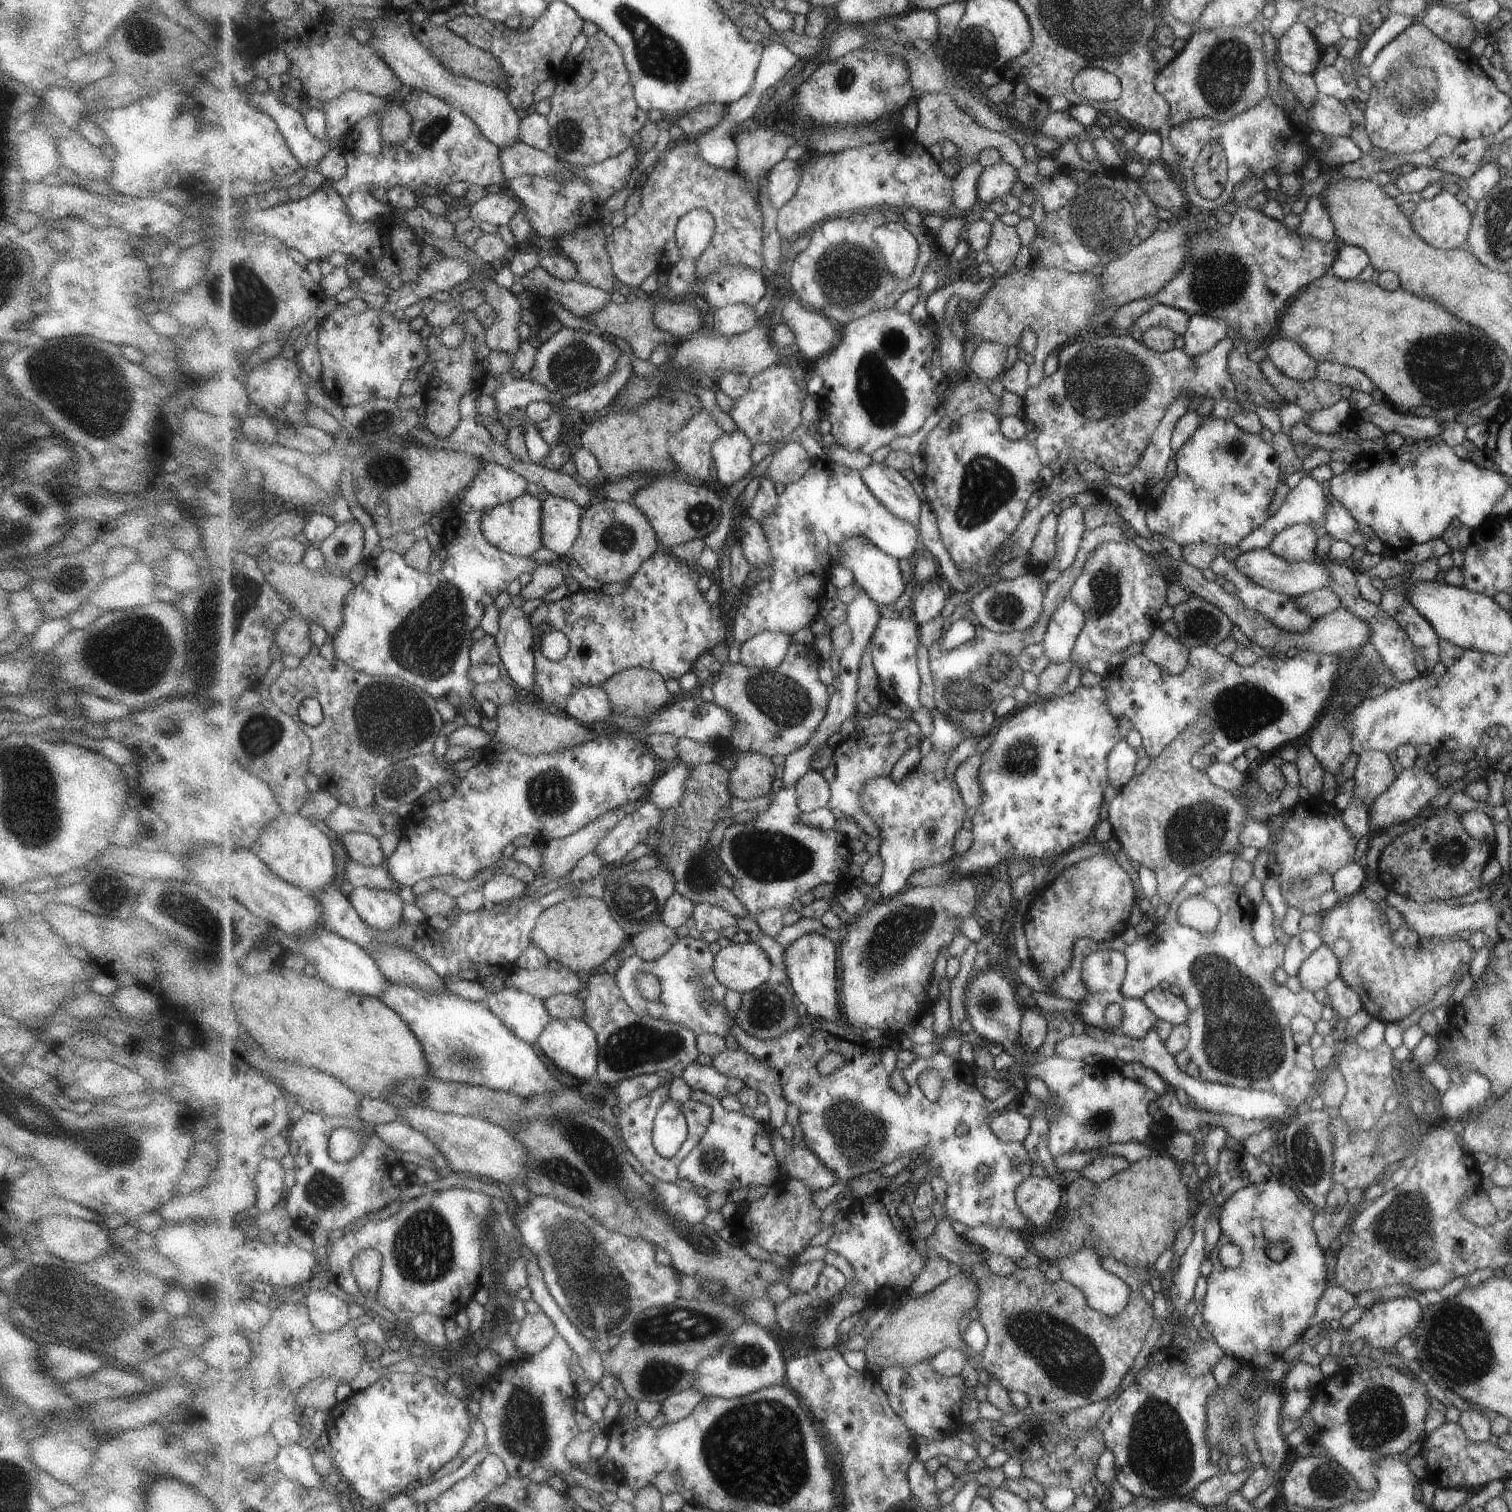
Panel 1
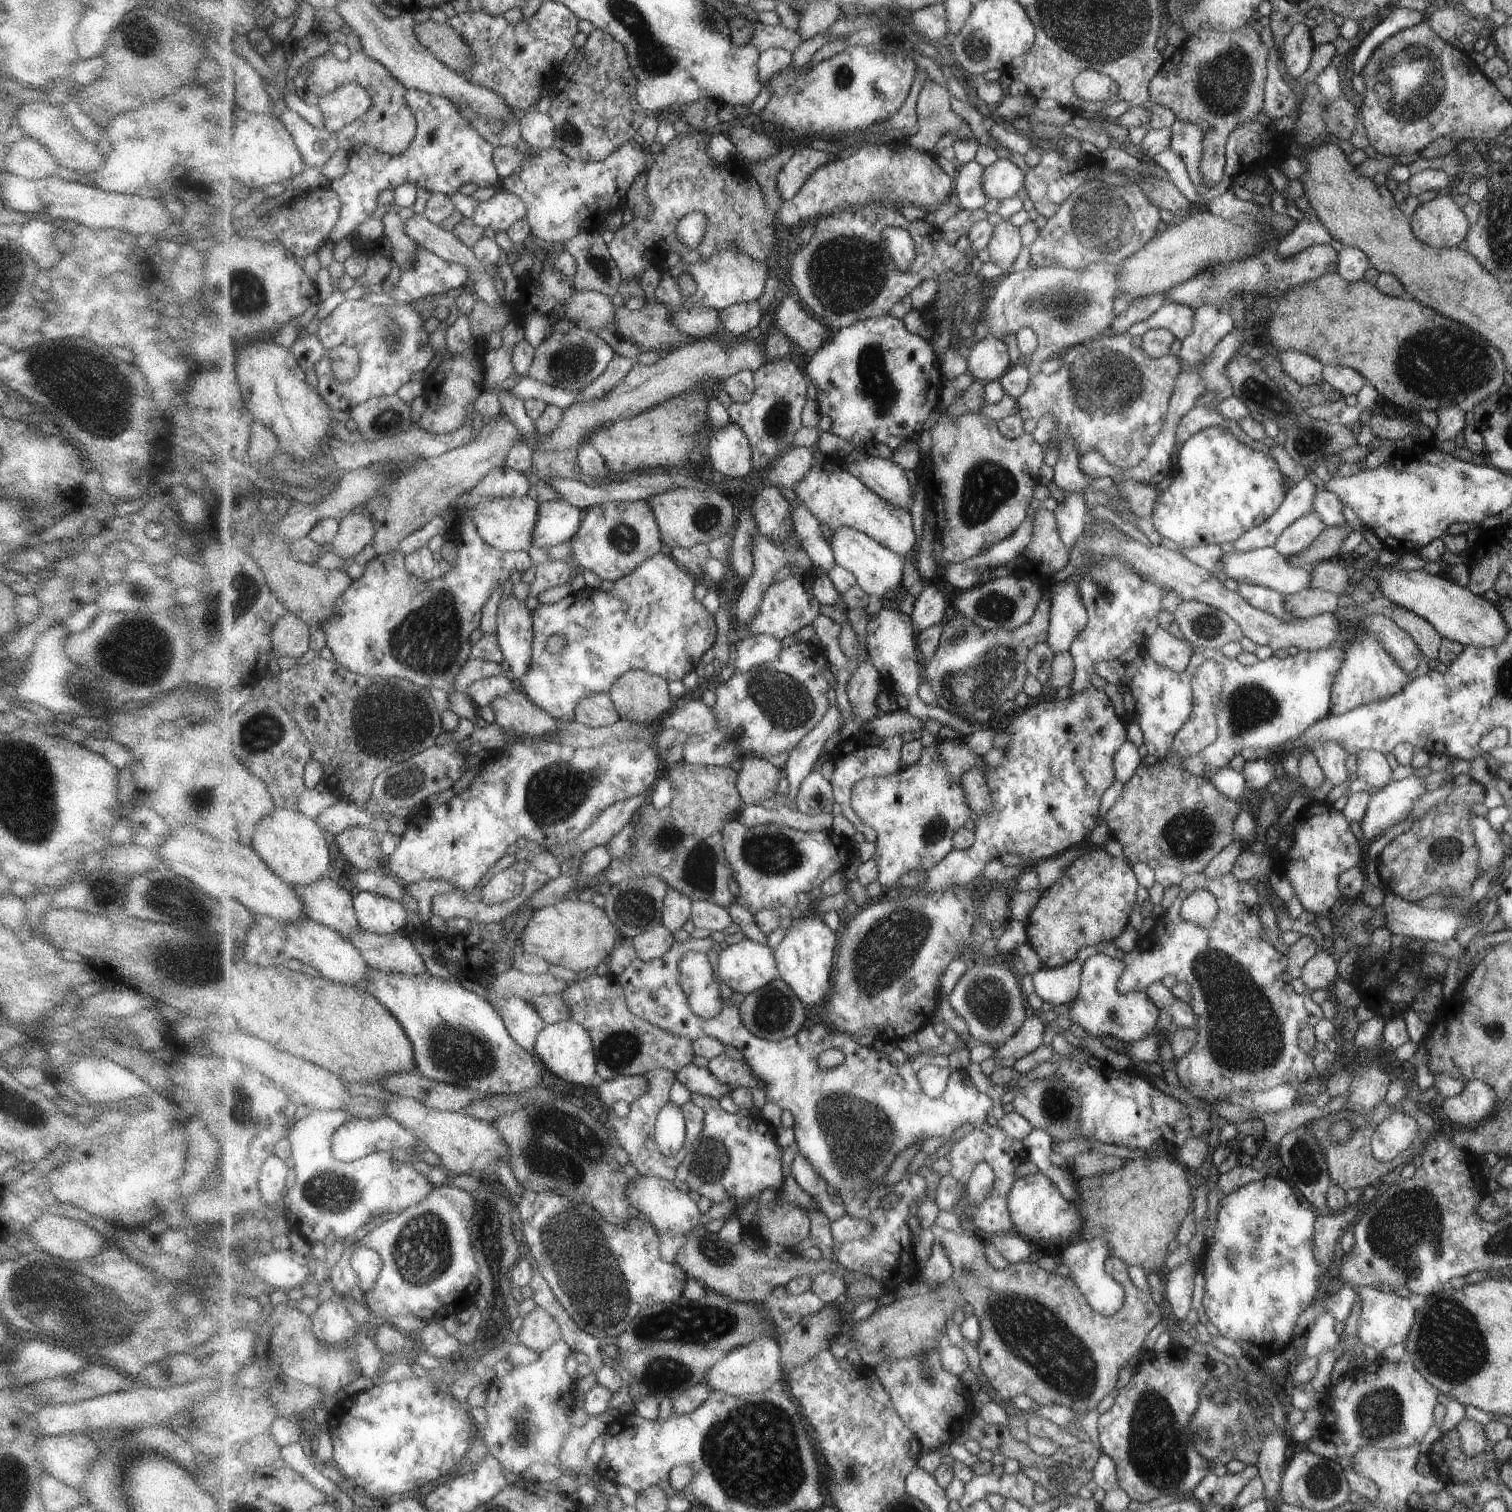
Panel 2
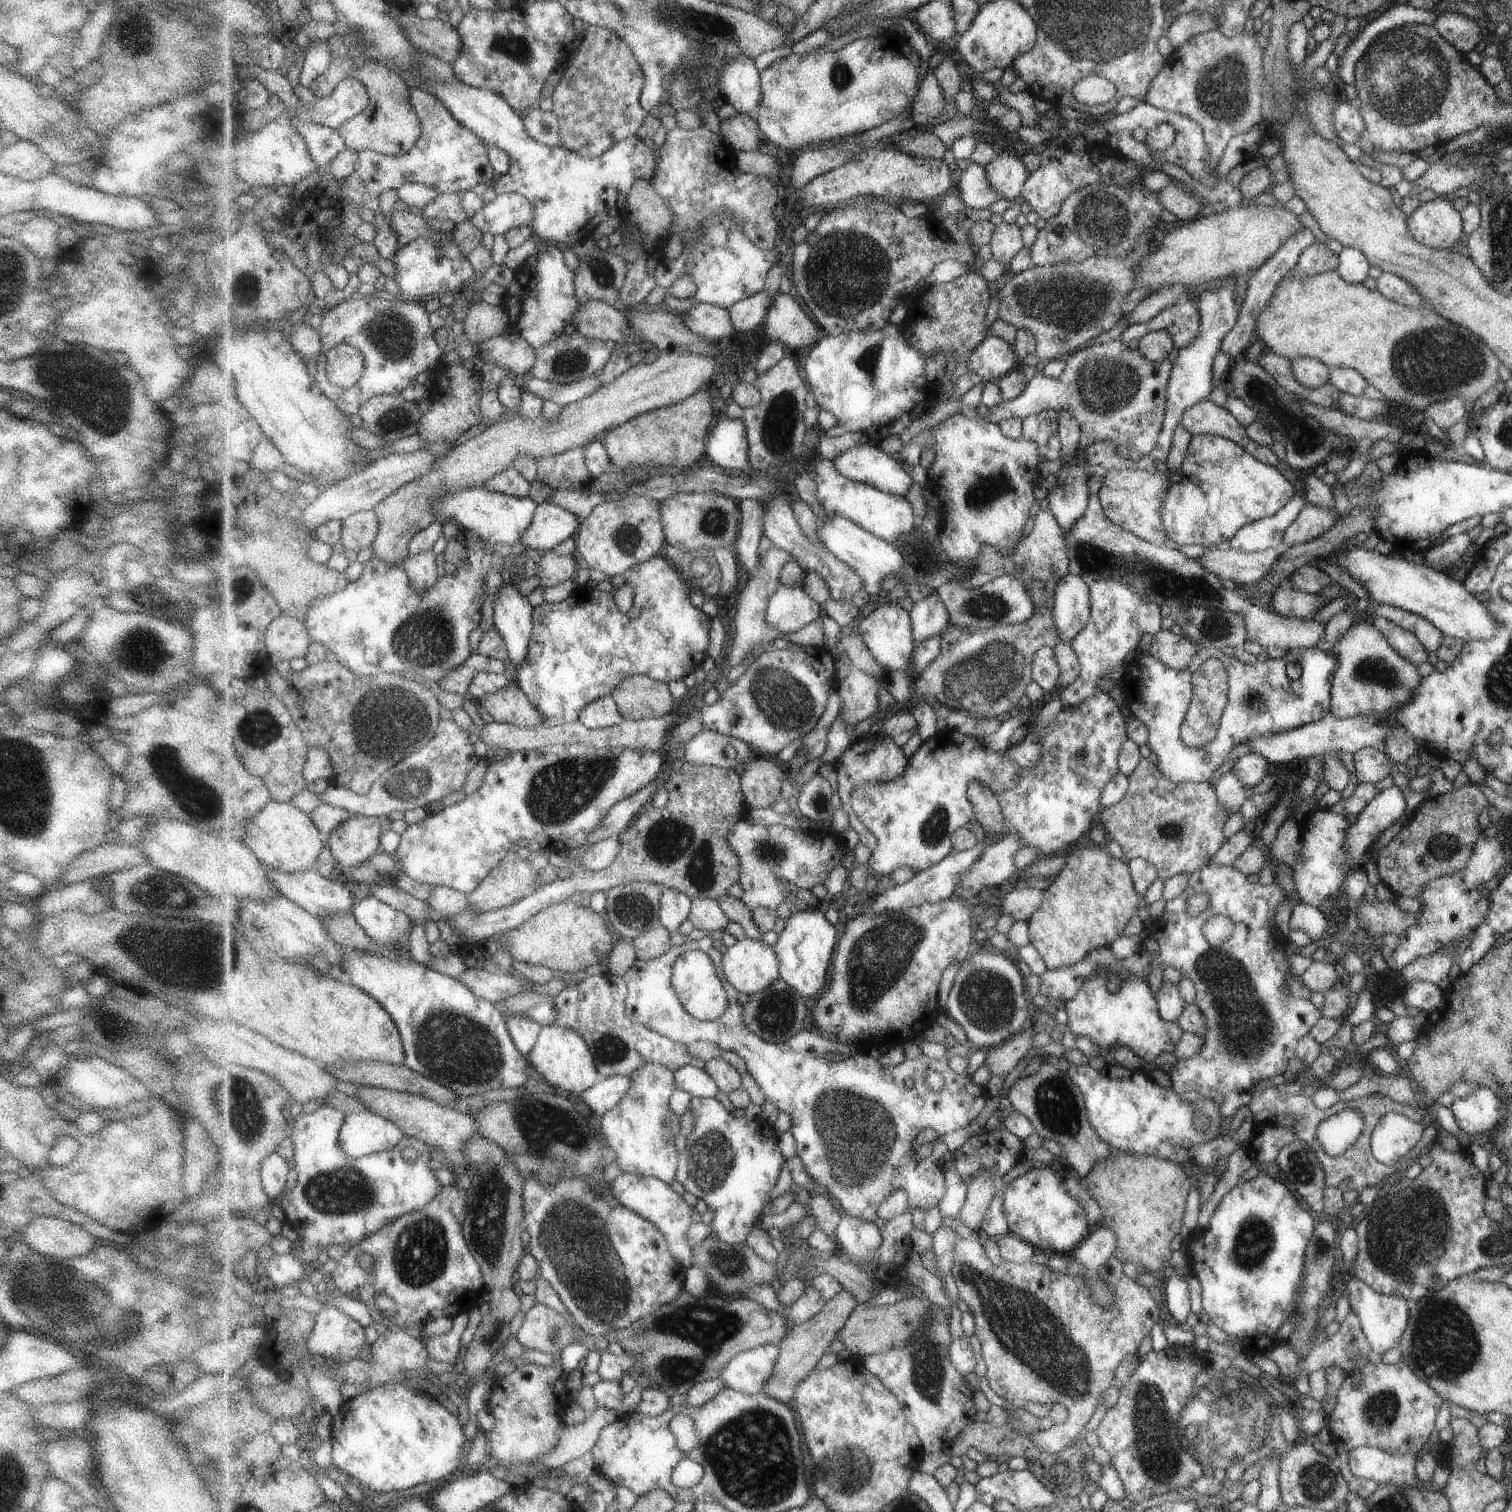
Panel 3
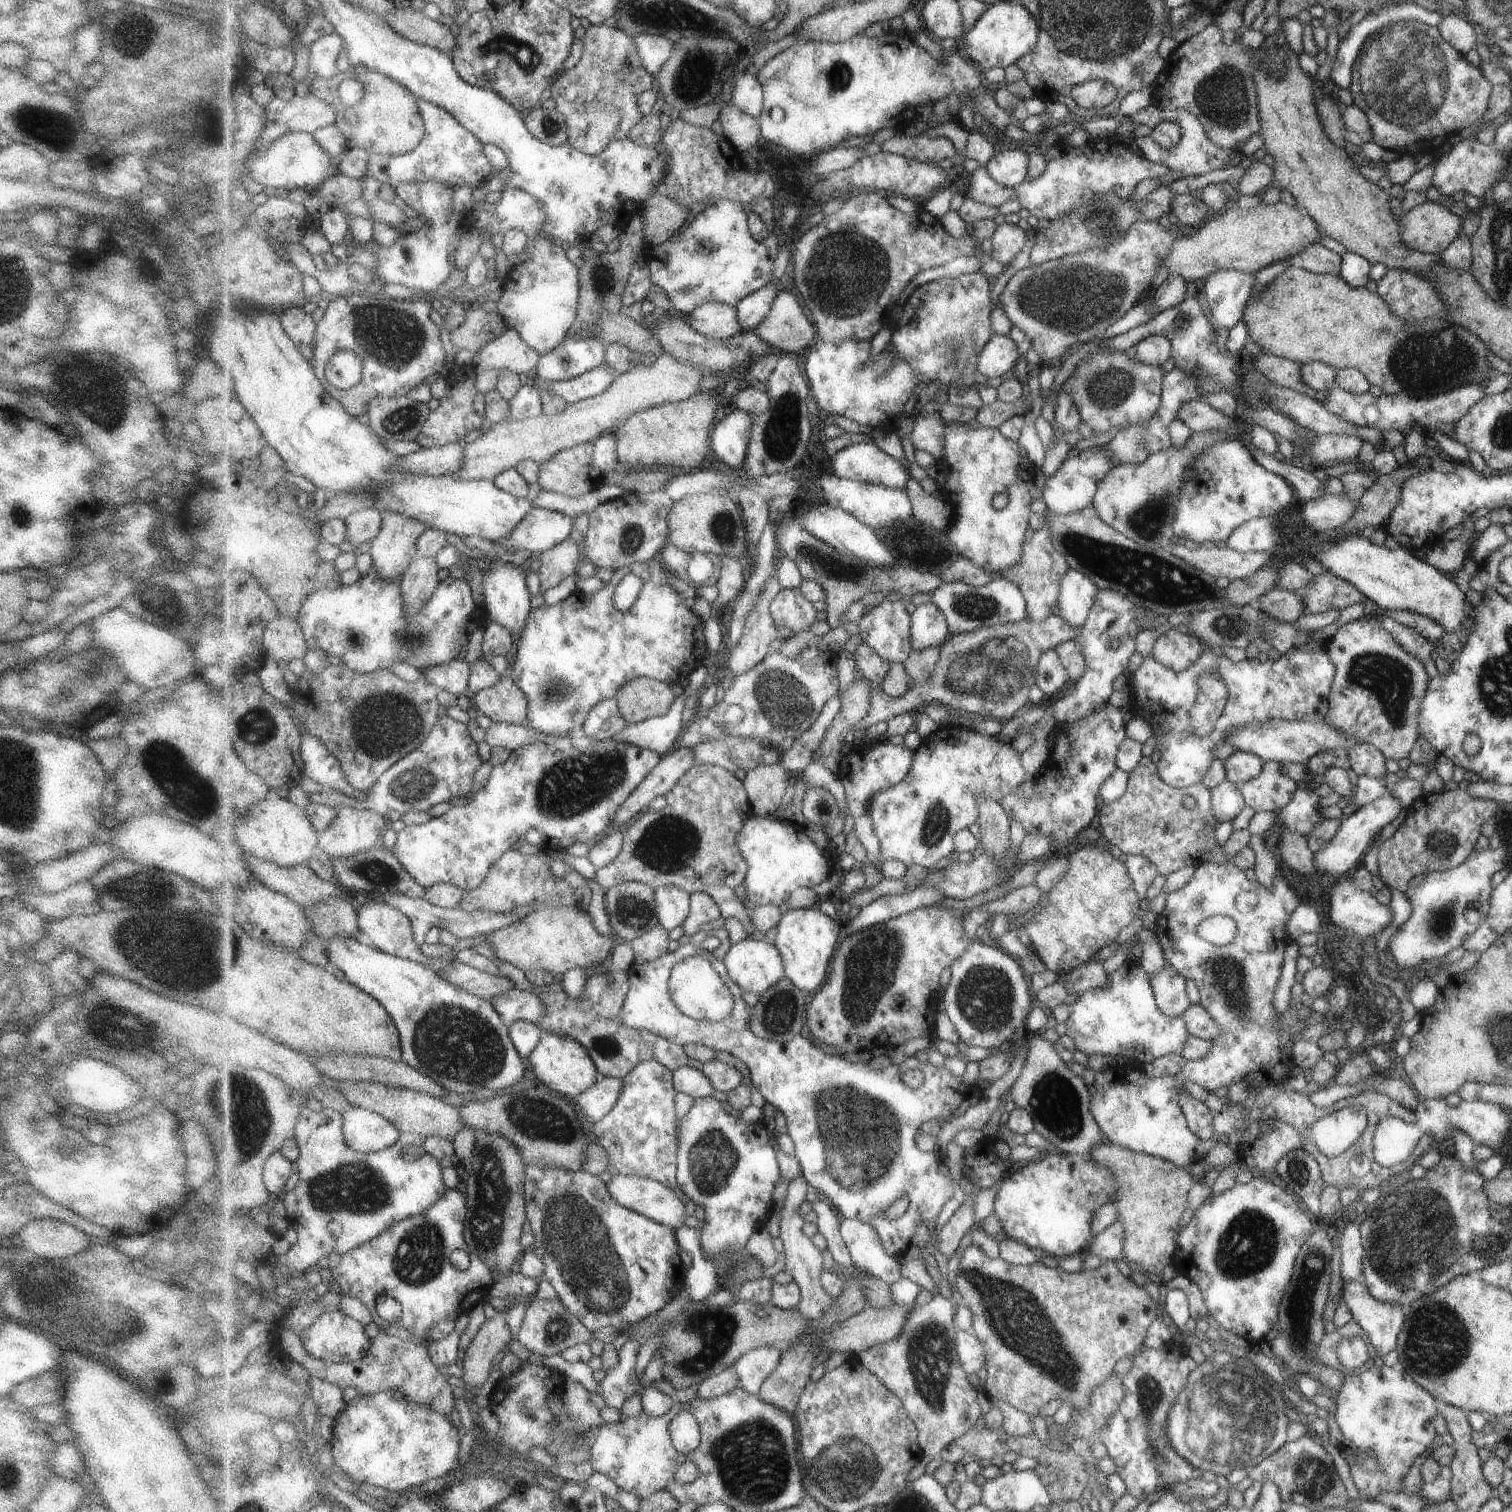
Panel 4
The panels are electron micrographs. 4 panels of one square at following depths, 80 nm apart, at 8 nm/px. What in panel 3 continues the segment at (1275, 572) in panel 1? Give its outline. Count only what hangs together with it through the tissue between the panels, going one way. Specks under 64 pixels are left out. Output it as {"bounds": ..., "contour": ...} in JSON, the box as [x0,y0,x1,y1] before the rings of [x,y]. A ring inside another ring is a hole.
{"bounds":[1196,547,1280,586],"contour":[[[1213,547],[1213,550],[1207,550],[1196,558],[1196,562],[1215,576],[1233,581],[1236,586],[1248,586],[1269,574],[1277,558],[1280,558],[1280,555],[1275,547],[1250,552],[1233,548],[1219,550]]]}

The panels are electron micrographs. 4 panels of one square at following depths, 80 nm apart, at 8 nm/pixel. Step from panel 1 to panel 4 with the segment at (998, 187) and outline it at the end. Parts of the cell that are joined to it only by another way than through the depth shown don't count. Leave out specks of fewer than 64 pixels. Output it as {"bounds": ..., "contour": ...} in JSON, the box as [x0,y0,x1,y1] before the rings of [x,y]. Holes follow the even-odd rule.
{"bounds":[986,150,1029,189],"contour":[[[1023,150],[997,153],[986,165],[988,176],[1001,186],[1016,189],[1029,179],[1029,154]]]}

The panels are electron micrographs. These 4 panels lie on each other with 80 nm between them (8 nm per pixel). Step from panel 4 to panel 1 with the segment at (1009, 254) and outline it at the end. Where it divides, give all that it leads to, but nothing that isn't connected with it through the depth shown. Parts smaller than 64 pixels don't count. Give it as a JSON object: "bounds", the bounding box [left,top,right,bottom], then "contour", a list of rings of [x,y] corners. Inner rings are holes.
{"bounds":[984,220,1023,276],"contour":[[[999,220],[994,221],[992,226],[991,239],[984,253],[997,275],[1003,276],[1014,270],[1017,254],[1023,245],[1014,226],[1007,226]]]}

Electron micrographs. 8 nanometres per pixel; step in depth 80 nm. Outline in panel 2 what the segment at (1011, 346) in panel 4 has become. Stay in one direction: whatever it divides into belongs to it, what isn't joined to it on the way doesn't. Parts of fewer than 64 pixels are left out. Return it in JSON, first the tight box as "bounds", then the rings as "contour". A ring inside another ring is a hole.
{"bounds":[967,336,1012,383],"contour":[[[986,336],[972,347],[967,363],[968,372],[987,383],[1000,380],[1012,368],[1007,344],[993,336]]]}

